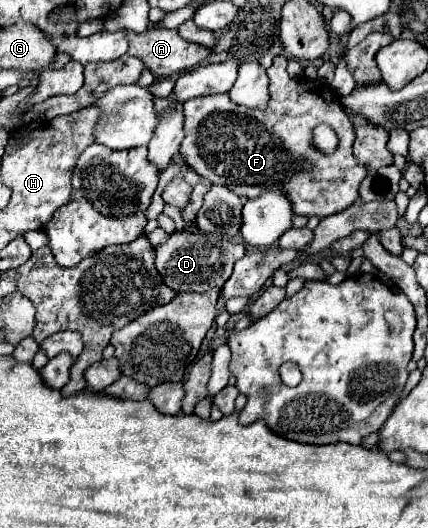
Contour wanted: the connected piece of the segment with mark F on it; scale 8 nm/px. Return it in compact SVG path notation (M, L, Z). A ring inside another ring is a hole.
M277 55L273 65L267 69L269 75L269 103L263 111L259 109L247 109L243 105L237 105L229 99L229 95L207 95L207 97L195 97L183 103L185 107L185 139L181 143L181 155L185 163L199 173L201 177L209 179L213 185L225 185L239 197L255 199L263 191L271 187L283 187L287 195L291 195L295 215L305 217L327 217L335 215L343 209L347 209L351 203L359 199L359 185L367 173L365 167L359 167L355 163L355 157L351 153L355 131L351 127L351 121L347 119L343 107L337 101L337 95L331 91L331 87L323 81L311 81L311 79L291 79L287 75L287 57ZM319 123L331 123L335 127L335 133L339 135L339 151L335 155L319 155L315 147L311 147L311 127Z

